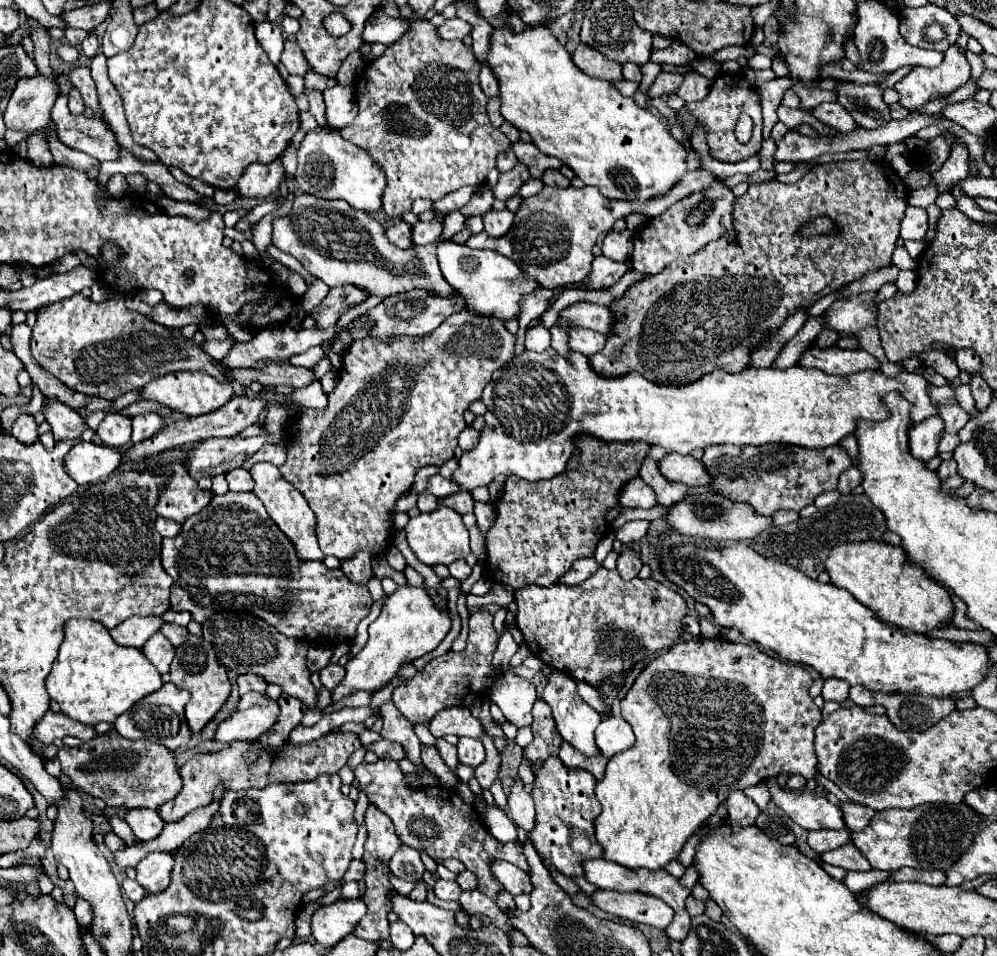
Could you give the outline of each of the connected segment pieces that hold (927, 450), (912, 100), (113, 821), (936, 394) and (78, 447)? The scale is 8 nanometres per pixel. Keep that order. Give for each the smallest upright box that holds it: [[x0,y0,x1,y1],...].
[[909,416,943,460],[895,44,969,110],[109,818,139,846],[929,384,969,434],[65,442,121,486]]

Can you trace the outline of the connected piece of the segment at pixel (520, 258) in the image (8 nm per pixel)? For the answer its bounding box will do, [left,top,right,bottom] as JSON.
[465,168,719,288]

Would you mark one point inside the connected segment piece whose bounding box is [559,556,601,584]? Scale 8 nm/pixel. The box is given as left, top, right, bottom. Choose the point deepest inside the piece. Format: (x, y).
(584, 567)

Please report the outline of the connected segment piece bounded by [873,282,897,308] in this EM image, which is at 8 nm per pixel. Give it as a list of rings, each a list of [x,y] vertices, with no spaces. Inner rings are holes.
[[[887,282],[887,284],[883,284],[883,286],[879,288],[879,292],[875,294],[875,304],[873,304],[873,308],[877,308],[877,304],[879,304],[879,302],[883,302],[883,300],[891,298],[895,292],[897,292],[897,286],[895,286],[893,282]]]

